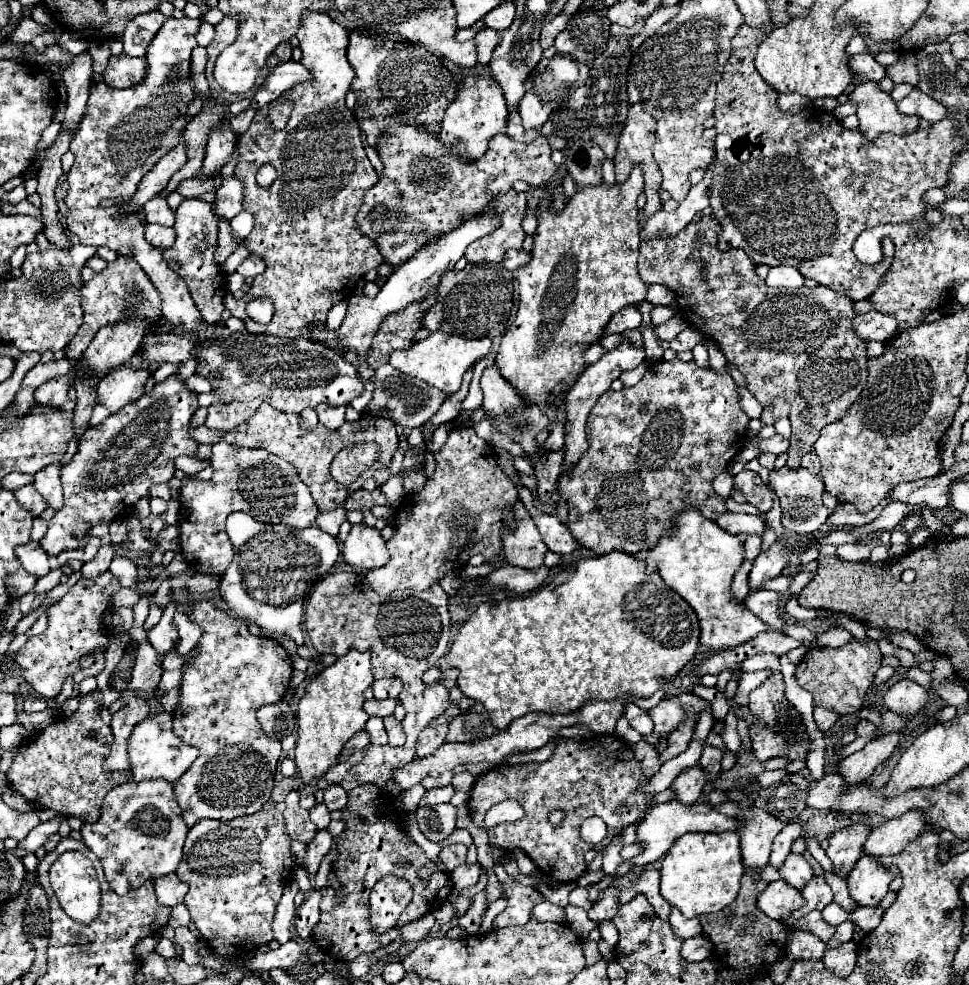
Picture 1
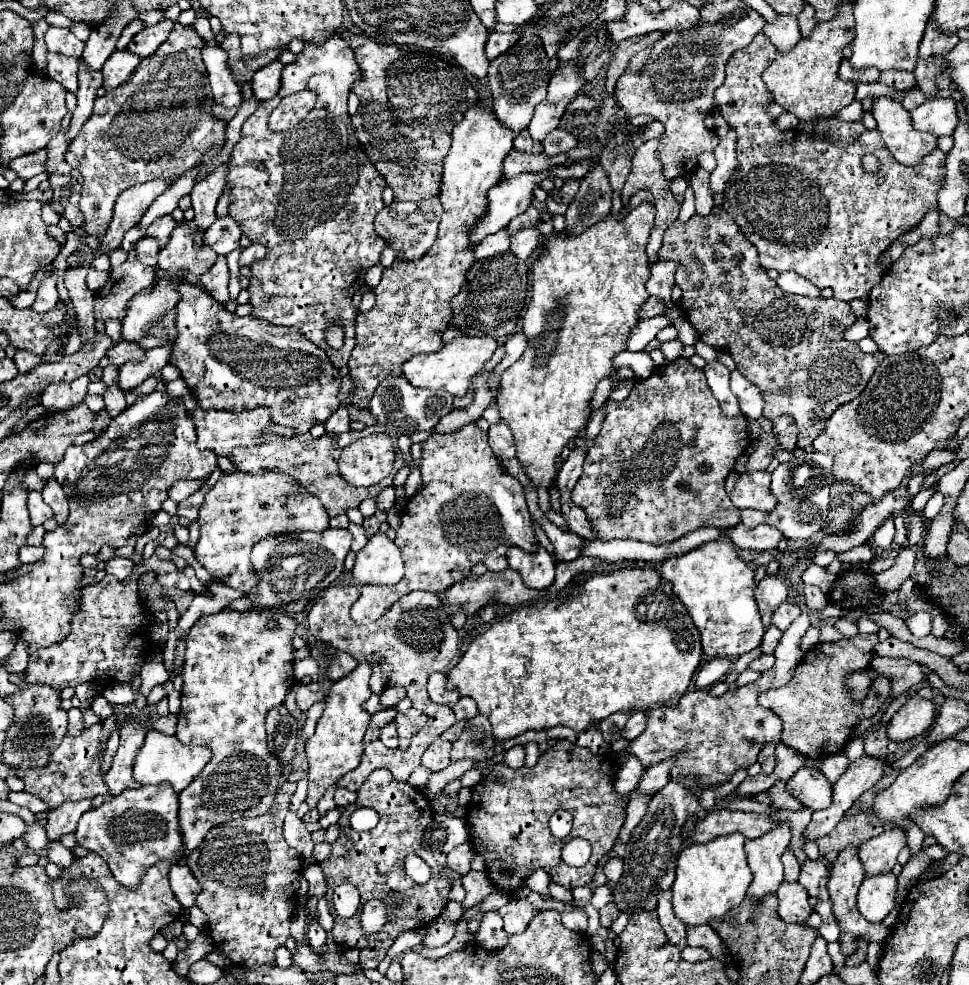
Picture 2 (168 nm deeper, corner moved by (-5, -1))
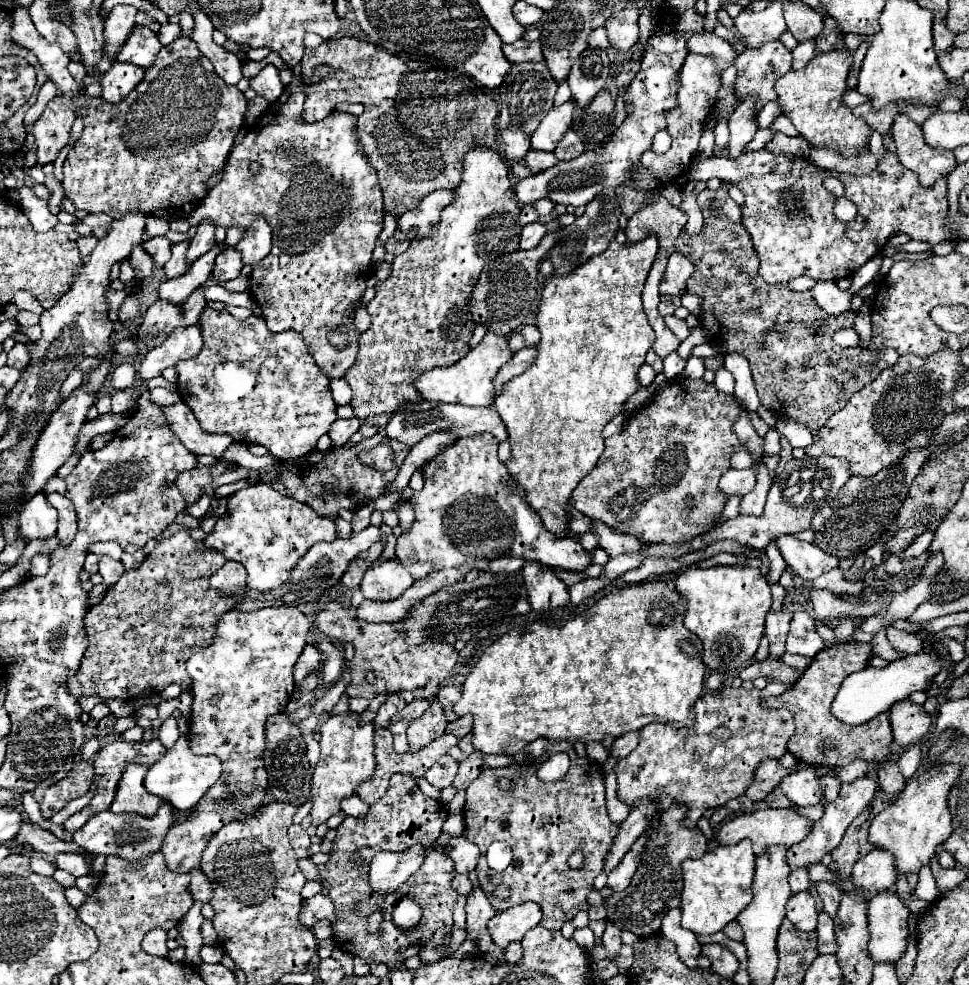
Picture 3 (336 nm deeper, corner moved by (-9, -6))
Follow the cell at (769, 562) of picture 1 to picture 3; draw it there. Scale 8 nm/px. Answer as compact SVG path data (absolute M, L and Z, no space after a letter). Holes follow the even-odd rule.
M784 607L782 611L770 611L766 617L766 635L770 639L770 659L782 659L784 655L784 643L788 635L788 625L790 625L792 613Z

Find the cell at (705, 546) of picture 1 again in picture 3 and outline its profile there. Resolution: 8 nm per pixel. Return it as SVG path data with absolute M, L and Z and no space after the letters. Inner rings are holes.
M690 567L686 573L678 575L676 589L686 601L684 625L700 637L704 645L702 661L708 665L708 669L728 673L750 665L758 649L760 637L764 633L766 613L770 611L770 605L772 605L772 595L770 595L770 585L766 581L766 575L762 575L760 569L752 569L752 567L710 567L710 569Z

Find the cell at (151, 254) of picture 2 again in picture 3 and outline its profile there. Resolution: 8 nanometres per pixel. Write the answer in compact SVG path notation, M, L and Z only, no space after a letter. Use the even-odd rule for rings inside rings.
M136 245L136 247L132 249L132 255L128 257L128 261L130 261L132 269L136 271L136 277L138 277L138 279L150 277L152 269L154 269L154 263L152 263L152 259L146 255L146 251L144 251L140 245Z

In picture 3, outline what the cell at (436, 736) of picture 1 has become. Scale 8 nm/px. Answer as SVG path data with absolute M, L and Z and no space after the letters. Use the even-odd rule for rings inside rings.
M442 755L428 771L426 771L426 779L428 783L432 783L434 787L438 789L444 789L444 787L450 787L454 777L456 777L456 771L458 771L458 763L450 757L450 755Z

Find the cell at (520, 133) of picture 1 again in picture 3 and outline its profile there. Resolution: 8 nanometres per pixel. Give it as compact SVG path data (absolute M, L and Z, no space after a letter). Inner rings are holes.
M530 151L526 155L526 165L532 169L532 173L542 173L546 169L550 169L552 165L556 165L558 159L554 157L554 153L544 153L544 151Z

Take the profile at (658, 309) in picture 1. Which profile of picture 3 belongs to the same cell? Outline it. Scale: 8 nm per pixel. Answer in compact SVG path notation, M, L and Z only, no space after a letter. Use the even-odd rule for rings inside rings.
M672 253L668 259L668 269L660 283L660 293L682 295L686 291L686 281L694 273L694 265L682 253Z

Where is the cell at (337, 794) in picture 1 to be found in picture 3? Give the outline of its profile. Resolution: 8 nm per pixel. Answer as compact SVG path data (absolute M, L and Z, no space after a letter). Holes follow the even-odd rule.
M352 795L352 797L346 797L342 801L342 811L350 817L364 817L368 813L368 805L360 797Z

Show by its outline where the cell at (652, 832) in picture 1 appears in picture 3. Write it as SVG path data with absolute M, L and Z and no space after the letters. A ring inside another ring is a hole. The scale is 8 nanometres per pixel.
M794 807L788 809L758 809L754 813L738 815L734 819L724 821L716 829L716 839L718 843L740 843L742 839L750 839L754 843L754 853L762 855L768 847L772 845L786 845L788 849L796 843L800 843L808 833L812 831L812 821L802 817Z

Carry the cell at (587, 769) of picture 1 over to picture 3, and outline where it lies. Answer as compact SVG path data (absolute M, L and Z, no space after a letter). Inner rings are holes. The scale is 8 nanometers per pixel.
M572 753L566 777L556 783L544 783L536 777L534 769L538 763L540 761L514 761L502 769L484 767L466 789L464 837L476 843L482 851L476 873L484 893L490 895L500 883L506 883L512 889L508 901L488 897L492 907L500 913L510 905L534 901L542 907L542 927L556 931L578 911L588 911L586 895L592 891L594 877L602 871L604 857L618 833L618 825L614 825L606 813L604 777L594 761ZM500 777L508 777L514 783L514 789L502 791L498 787ZM494 841L506 841L512 847L514 859L504 871L494 871L486 863L486 847ZM574 851L584 855L580 869L568 867L568 857Z

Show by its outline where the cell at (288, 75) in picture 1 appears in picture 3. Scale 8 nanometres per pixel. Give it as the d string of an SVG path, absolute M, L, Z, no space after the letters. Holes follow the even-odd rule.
M266 65L256 77L250 79L250 87L264 99L268 99L270 103L276 101L282 91L284 91L284 85L278 77L278 69L274 65Z

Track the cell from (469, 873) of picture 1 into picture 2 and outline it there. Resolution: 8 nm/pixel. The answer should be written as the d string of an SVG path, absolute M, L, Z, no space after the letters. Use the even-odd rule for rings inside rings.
M470 870L466 876L462 876L462 886L466 890L466 898L462 902L464 908L476 906L480 900L484 900L488 894L494 892L494 886L486 872L474 872Z

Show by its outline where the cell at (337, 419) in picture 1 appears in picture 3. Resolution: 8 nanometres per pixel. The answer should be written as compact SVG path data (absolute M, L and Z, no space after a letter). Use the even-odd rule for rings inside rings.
M352 417L352 419L336 419L328 431L330 439L332 439L332 445L334 447L340 447L340 445L346 445L348 439L358 431L360 427L360 419Z

